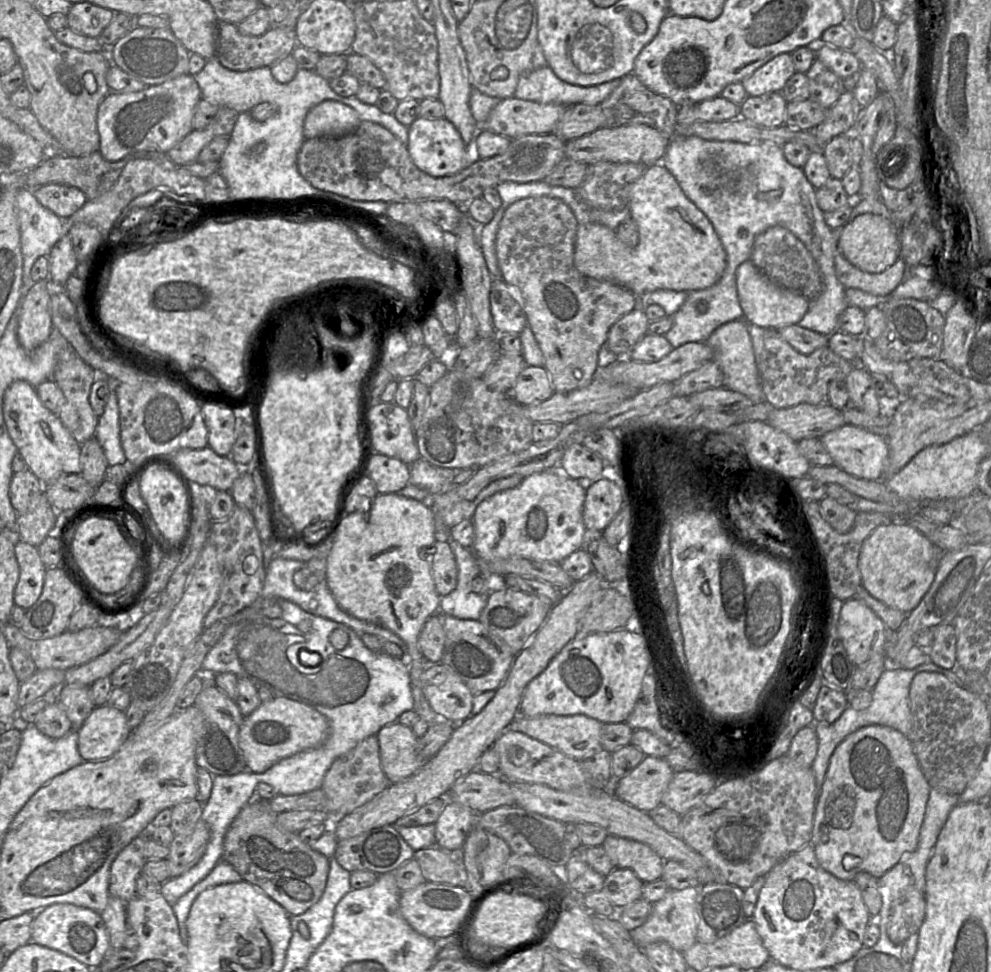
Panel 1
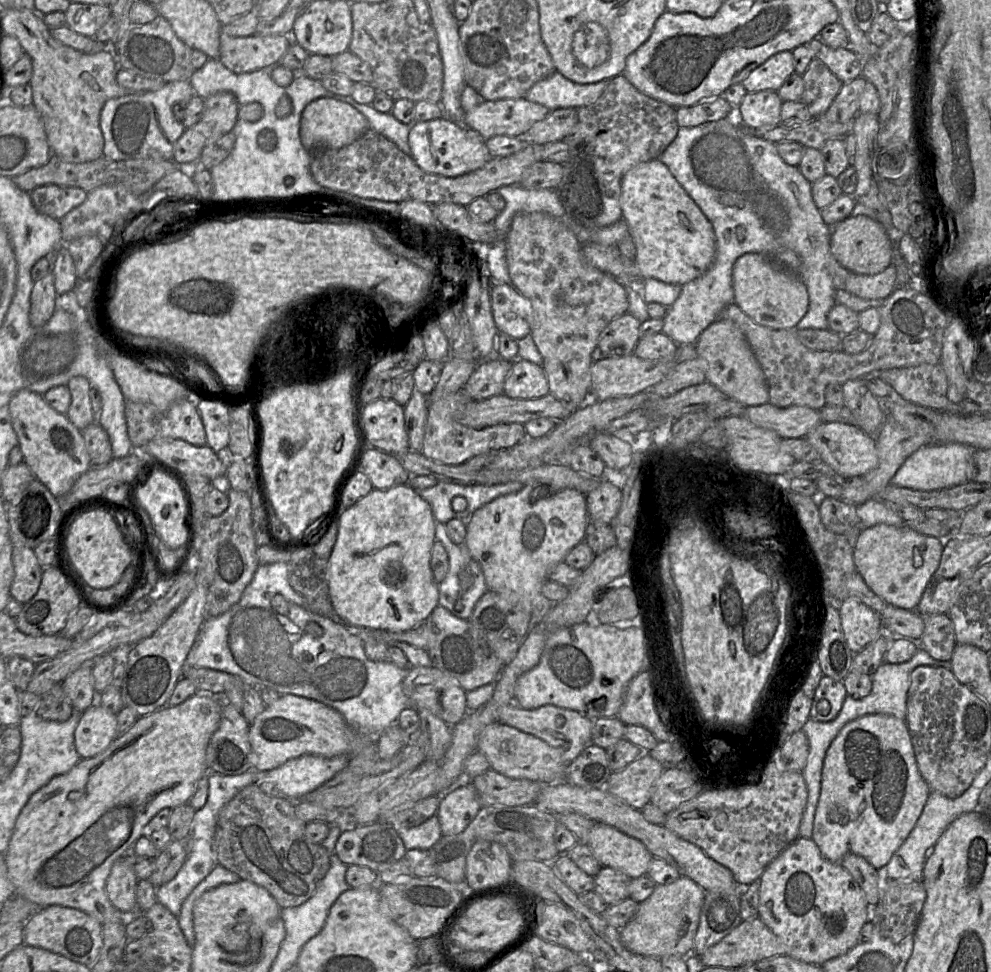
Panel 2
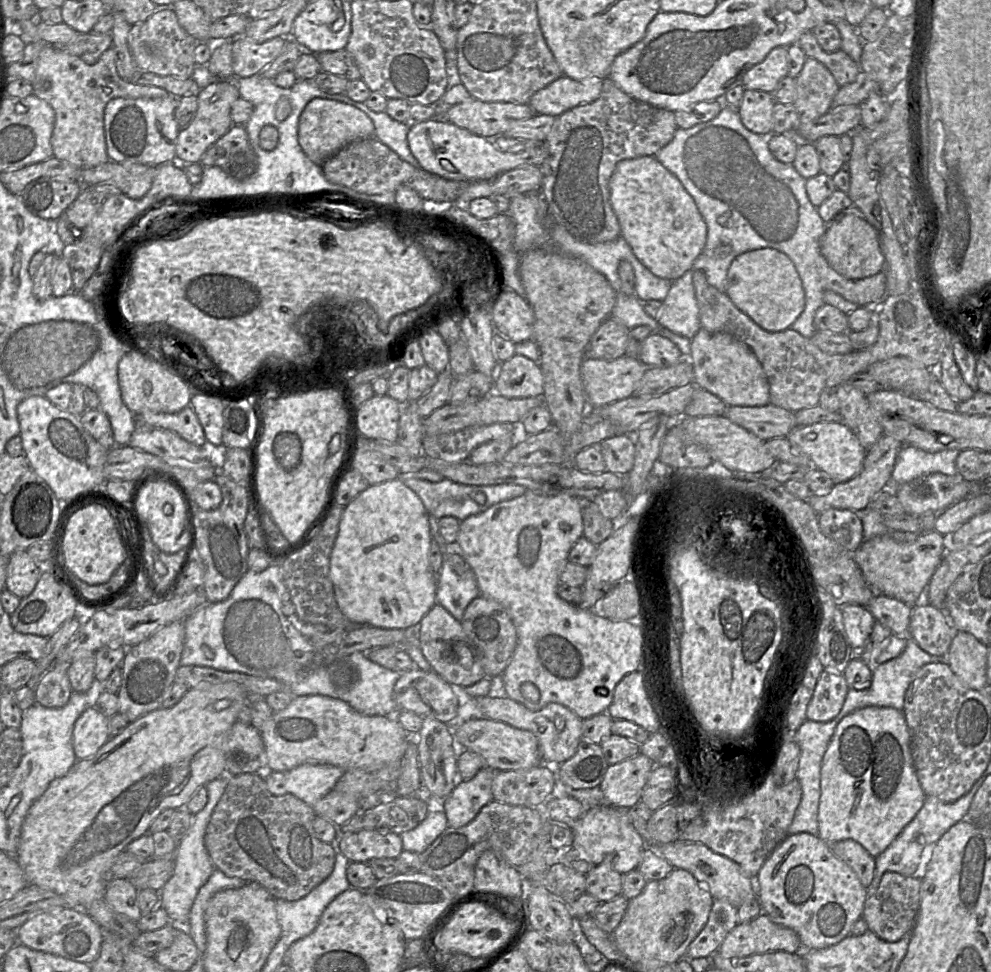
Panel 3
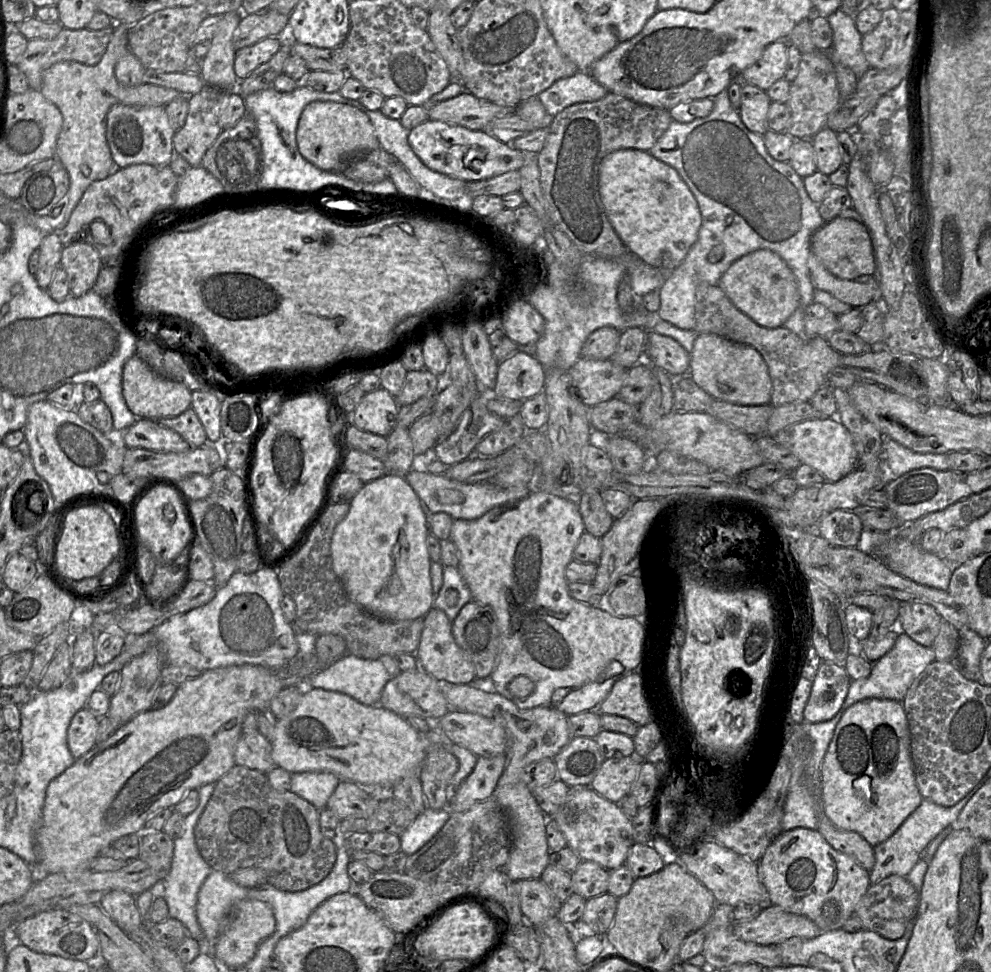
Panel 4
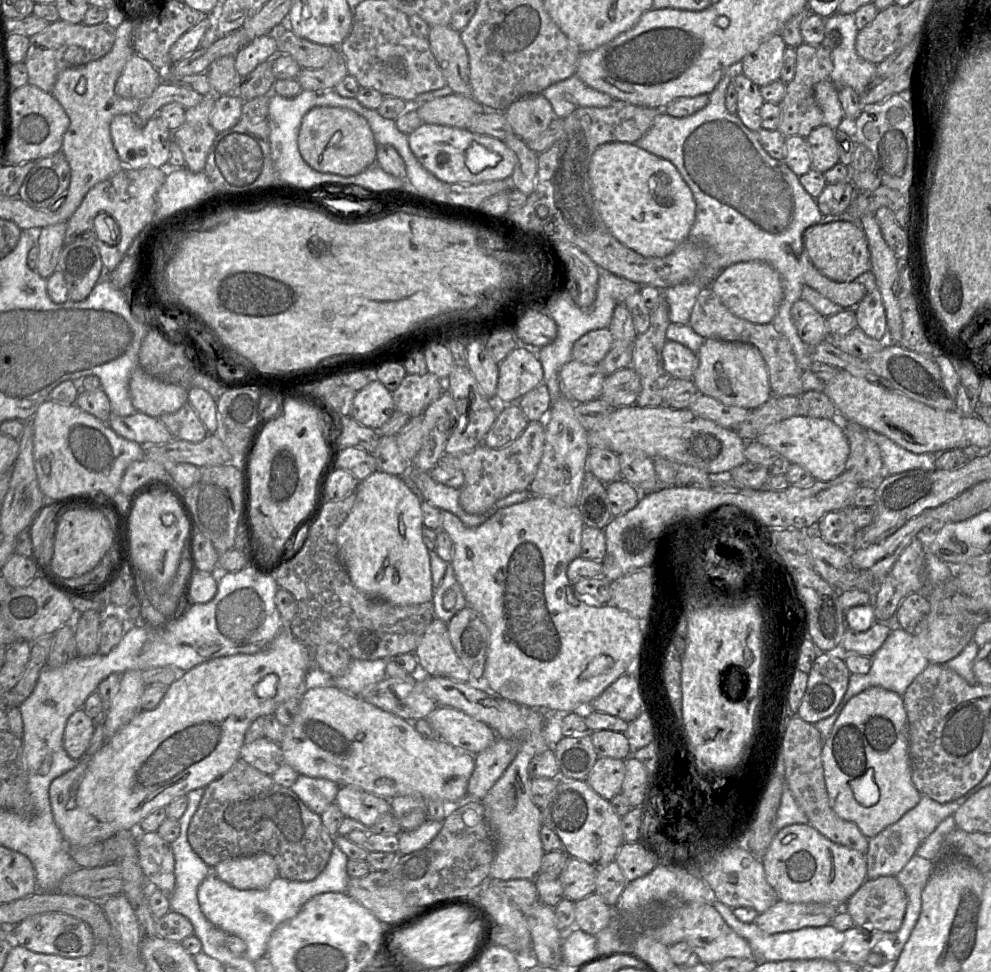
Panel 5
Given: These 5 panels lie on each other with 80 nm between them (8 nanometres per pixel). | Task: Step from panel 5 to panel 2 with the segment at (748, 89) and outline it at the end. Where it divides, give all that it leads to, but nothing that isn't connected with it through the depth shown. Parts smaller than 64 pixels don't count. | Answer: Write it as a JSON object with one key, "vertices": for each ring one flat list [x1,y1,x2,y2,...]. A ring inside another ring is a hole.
{"vertices":[[777,91,747,92,735,112,742,124,750,129,774,127,780,124,782,103]]}

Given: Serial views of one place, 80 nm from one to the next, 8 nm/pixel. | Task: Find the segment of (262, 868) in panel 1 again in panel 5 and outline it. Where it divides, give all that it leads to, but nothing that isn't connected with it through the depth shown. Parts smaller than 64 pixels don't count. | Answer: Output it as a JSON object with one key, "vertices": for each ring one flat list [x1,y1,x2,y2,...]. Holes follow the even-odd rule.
{"vertices":[[240,758,228,772,205,787,188,827,188,840,193,850,211,869,225,860,267,853,277,864,278,877,291,881,315,879,326,867,336,845,320,815,312,811,290,787,276,783,271,775]]}

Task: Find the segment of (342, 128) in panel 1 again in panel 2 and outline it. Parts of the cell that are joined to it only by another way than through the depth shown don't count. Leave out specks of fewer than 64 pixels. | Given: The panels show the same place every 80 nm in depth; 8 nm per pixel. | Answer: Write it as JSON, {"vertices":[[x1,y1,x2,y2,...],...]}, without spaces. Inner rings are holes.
{"vertices":[[321,97,310,102,303,110,300,120,300,140,307,151,339,149,359,138,368,130,367,118,352,105]]}

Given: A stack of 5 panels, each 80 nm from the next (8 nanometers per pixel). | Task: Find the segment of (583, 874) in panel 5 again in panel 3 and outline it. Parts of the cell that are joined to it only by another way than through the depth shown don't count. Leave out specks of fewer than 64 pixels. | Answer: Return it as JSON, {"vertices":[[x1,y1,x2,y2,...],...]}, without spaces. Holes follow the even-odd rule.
{"vertices":[[595,865,585,875,586,893,599,902,607,902,622,894,622,875,606,865]]}

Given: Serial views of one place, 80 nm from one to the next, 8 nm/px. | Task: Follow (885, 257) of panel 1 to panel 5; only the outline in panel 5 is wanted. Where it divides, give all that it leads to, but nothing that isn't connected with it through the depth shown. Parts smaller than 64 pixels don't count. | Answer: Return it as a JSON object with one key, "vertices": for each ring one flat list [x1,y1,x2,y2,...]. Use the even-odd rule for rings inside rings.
{"vertices":[[836,220,810,226,804,233,804,249,815,268,836,282,853,282,871,270,866,235,850,221]]}

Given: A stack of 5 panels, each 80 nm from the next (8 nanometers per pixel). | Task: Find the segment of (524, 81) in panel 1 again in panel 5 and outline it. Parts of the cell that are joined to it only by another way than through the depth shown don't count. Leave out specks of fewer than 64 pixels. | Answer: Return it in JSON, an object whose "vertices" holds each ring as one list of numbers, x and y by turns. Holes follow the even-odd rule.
{"vertices":[[577,75,548,86,541,94,551,103,556,118,565,118,579,107,607,107,615,100,588,86]]}

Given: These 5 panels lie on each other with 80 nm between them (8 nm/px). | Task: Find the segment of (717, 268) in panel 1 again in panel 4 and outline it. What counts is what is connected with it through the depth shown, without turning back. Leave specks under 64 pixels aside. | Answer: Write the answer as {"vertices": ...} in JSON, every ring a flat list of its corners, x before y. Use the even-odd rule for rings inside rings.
{"vertices":[[621,149,601,161,598,188,611,225,633,255,664,271,673,271,683,262,698,238,702,216,696,198,676,169,655,158,649,151]]}

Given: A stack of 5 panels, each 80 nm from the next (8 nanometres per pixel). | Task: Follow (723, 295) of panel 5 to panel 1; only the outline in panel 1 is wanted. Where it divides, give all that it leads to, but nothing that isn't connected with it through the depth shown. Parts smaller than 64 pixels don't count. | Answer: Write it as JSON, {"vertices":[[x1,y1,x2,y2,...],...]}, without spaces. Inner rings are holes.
{"vertices":[[749,259,736,270,737,294,744,319,762,328,780,329,797,325,809,308,809,300,803,295,785,289,769,280]]}

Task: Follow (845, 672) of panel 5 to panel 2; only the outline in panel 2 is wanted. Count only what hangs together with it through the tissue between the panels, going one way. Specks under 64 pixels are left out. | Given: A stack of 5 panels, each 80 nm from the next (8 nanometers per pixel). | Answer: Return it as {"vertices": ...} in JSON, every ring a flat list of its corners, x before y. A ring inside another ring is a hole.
{"vertices":[[823,675,812,699,810,719,819,722,832,721,839,714,846,696,843,681]]}

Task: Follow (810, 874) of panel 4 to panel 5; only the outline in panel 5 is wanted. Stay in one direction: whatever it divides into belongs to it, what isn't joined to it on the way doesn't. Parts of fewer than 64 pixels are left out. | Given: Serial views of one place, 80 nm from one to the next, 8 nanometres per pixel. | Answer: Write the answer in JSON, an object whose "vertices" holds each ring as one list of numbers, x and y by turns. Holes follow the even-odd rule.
{"vertices":[[809,823,778,831,761,862,778,901,788,903,845,905,867,879,866,854,830,841]]}

